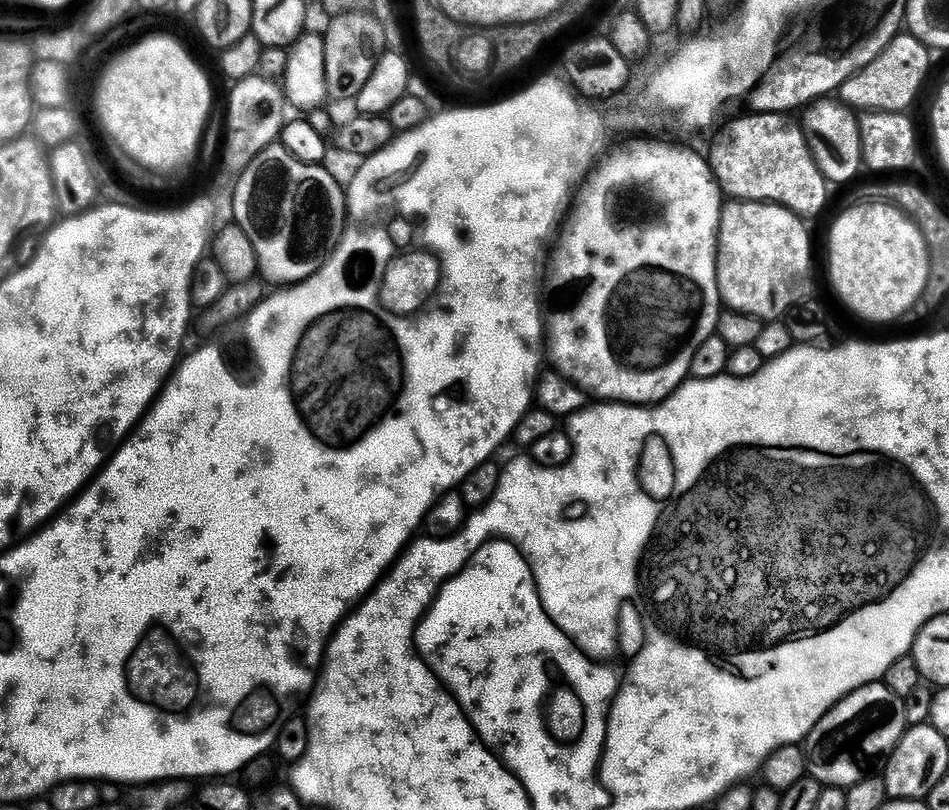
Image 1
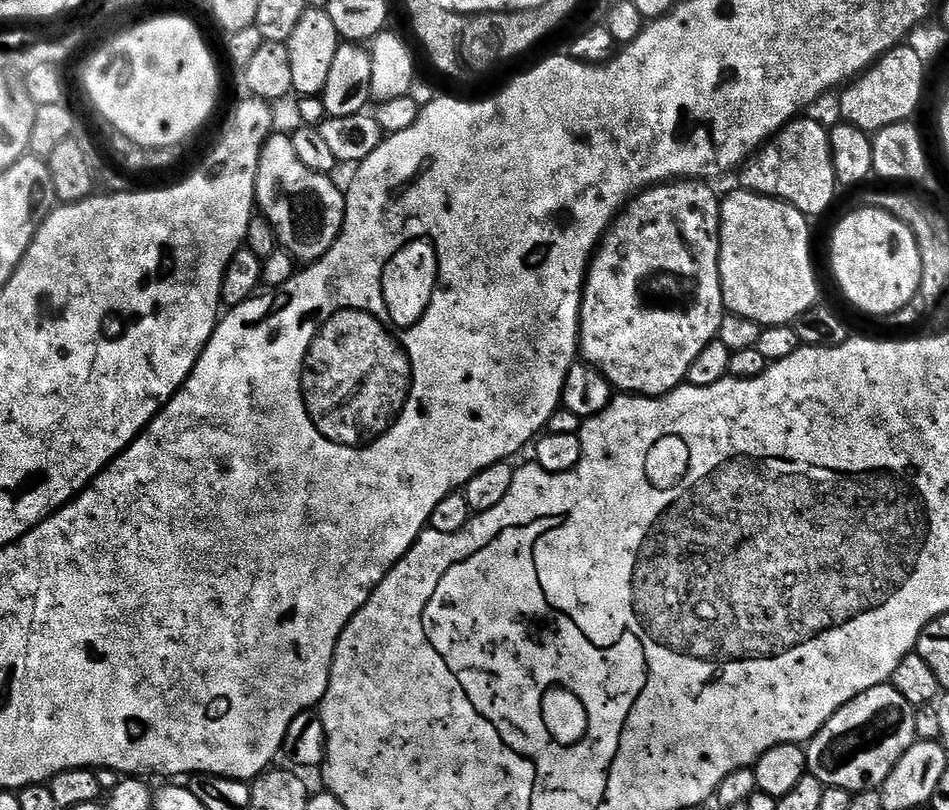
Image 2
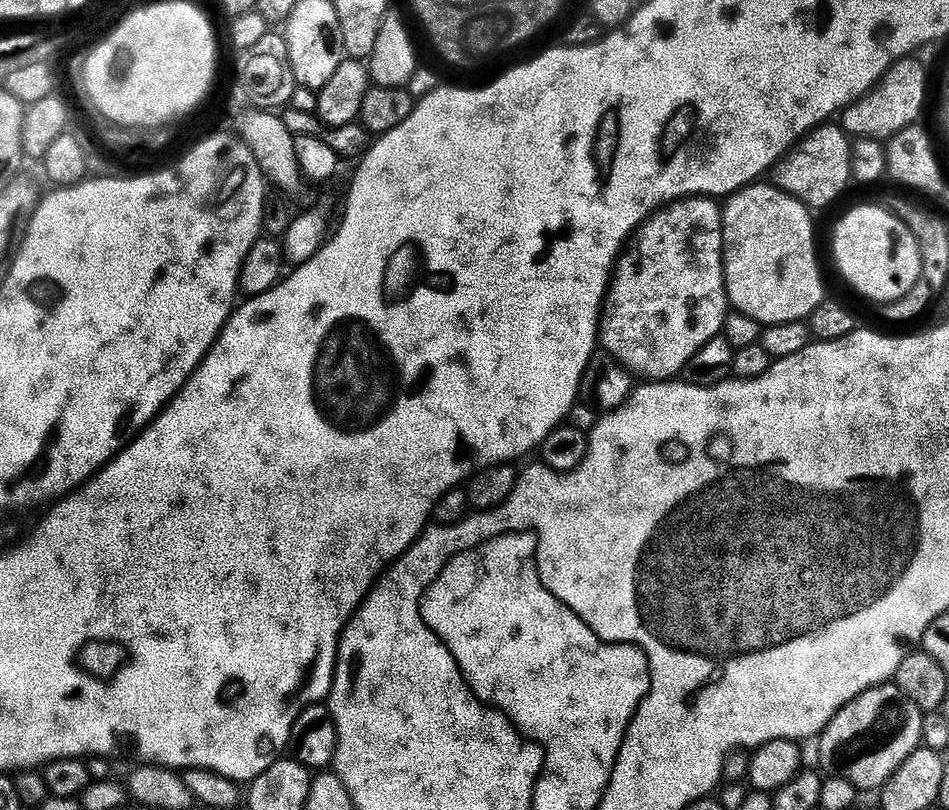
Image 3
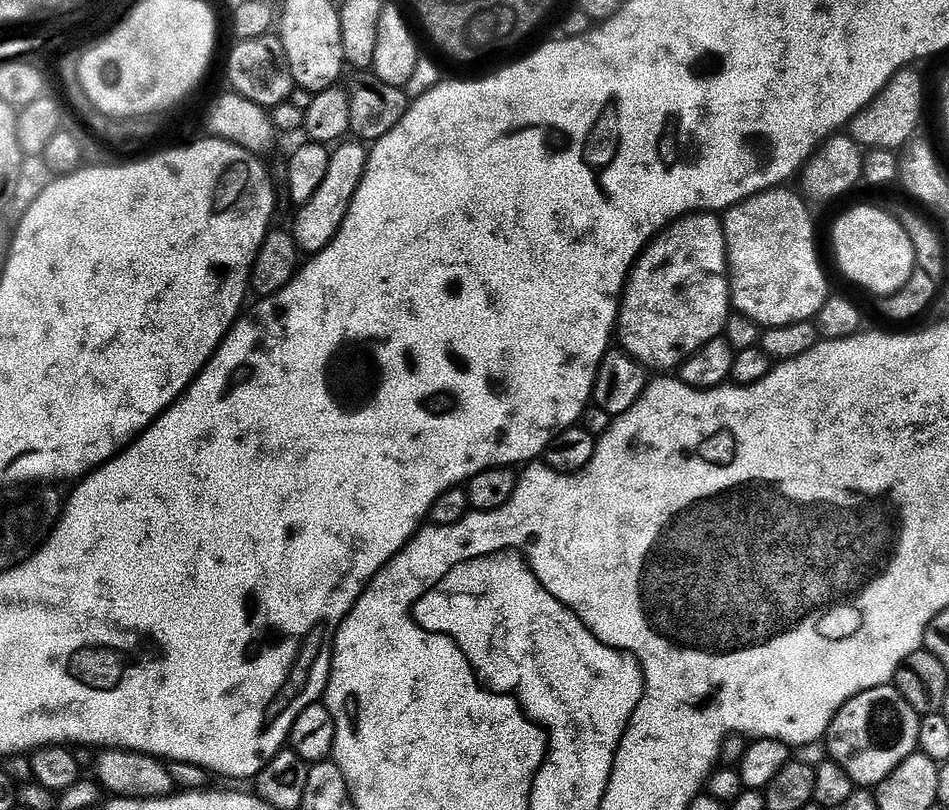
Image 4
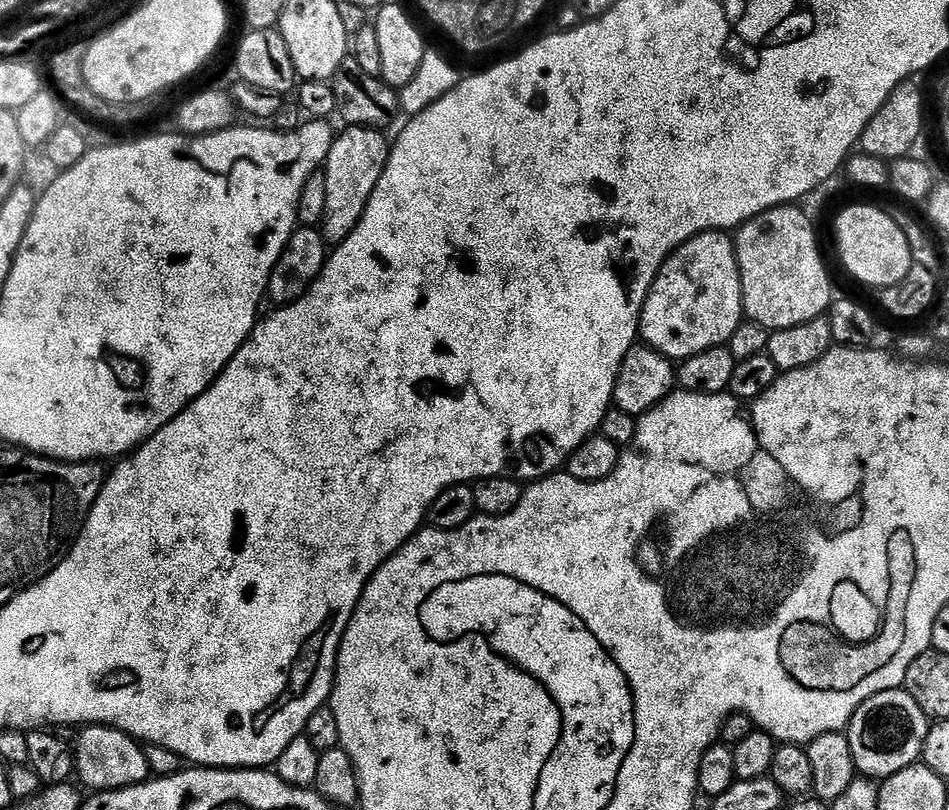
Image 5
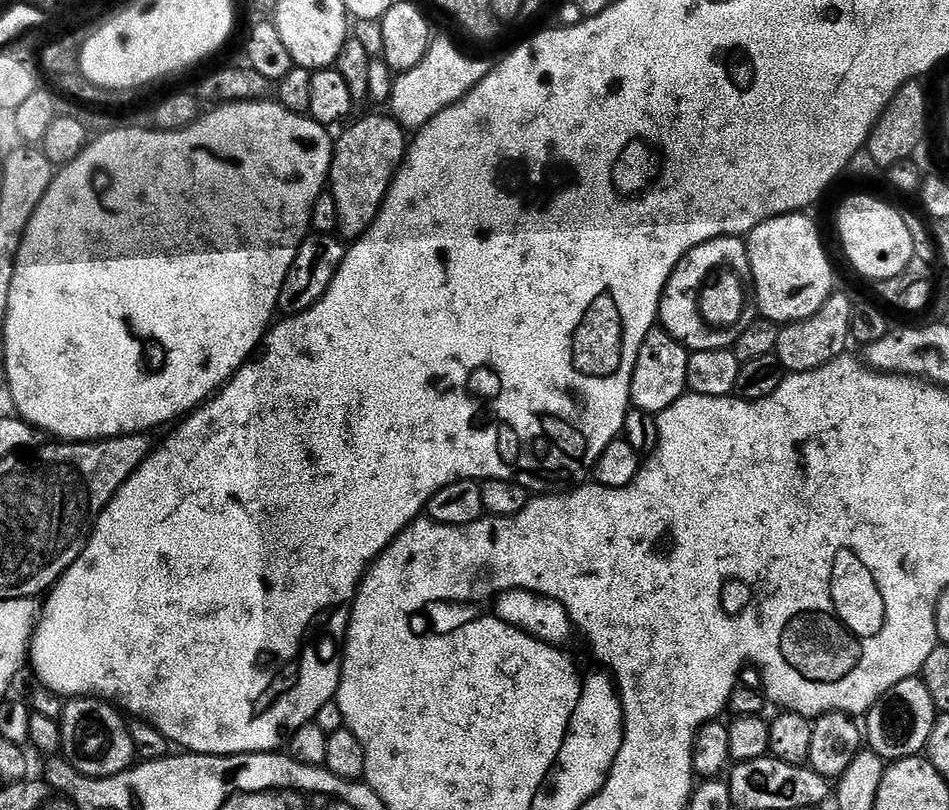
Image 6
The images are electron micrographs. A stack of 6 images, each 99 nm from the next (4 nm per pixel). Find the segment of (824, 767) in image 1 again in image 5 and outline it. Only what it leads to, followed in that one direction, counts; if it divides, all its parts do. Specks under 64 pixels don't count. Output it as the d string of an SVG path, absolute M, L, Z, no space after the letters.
M907 687L882 690L852 715L846 729L850 748L854 754L857 773L868 778L887 778L898 774L898 770L909 768L924 755L924 743L930 727L930 717L917 702Z

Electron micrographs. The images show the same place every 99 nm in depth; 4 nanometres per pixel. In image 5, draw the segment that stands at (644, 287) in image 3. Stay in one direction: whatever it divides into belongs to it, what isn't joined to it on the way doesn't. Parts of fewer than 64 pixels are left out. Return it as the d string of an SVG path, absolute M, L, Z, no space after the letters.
M713 230L681 244L661 266L640 315L639 335L656 352L679 362L702 350L727 345L744 319L736 245L727 231Z

